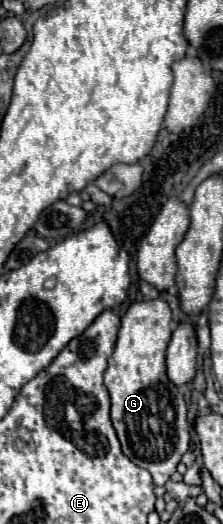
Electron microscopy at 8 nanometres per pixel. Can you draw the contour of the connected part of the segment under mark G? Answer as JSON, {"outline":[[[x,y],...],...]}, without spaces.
{"outline":[[[163,299],[133,303],[121,317],[119,339],[105,371],[105,387],[111,397],[111,423],[123,447],[123,455],[129,457],[137,467],[147,469],[153,475],[155,485],[165,485],[177,471],[183,453],[189,449],[189,425],[187,405],[179,387],[171,385],[165,373],[165,349],[171,339],[171,309]]]}

